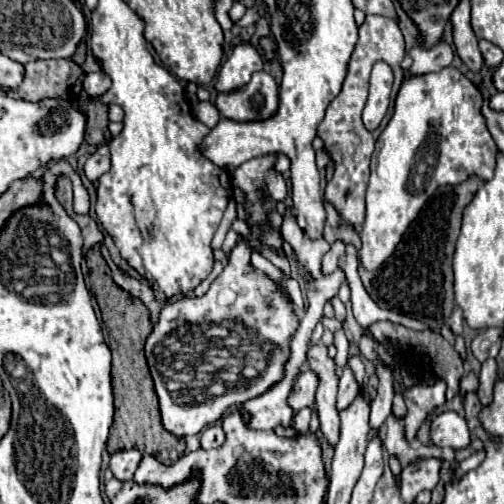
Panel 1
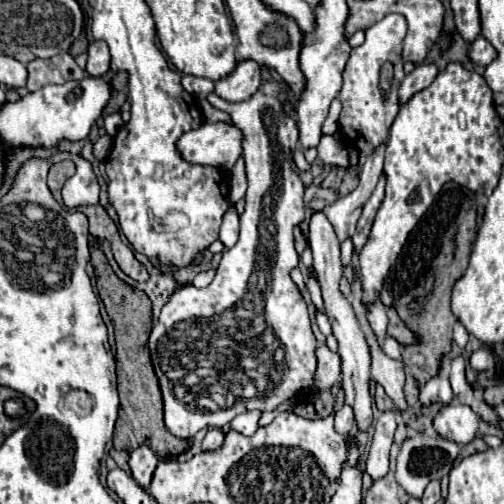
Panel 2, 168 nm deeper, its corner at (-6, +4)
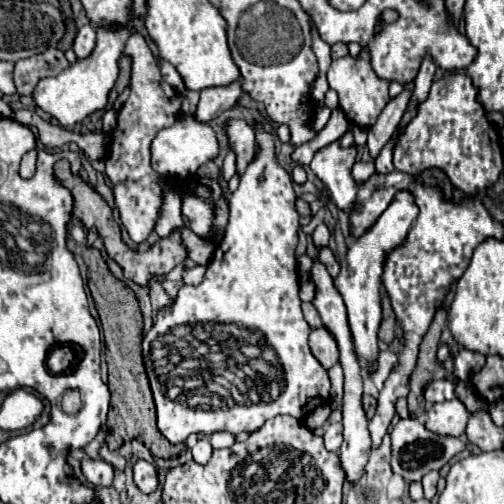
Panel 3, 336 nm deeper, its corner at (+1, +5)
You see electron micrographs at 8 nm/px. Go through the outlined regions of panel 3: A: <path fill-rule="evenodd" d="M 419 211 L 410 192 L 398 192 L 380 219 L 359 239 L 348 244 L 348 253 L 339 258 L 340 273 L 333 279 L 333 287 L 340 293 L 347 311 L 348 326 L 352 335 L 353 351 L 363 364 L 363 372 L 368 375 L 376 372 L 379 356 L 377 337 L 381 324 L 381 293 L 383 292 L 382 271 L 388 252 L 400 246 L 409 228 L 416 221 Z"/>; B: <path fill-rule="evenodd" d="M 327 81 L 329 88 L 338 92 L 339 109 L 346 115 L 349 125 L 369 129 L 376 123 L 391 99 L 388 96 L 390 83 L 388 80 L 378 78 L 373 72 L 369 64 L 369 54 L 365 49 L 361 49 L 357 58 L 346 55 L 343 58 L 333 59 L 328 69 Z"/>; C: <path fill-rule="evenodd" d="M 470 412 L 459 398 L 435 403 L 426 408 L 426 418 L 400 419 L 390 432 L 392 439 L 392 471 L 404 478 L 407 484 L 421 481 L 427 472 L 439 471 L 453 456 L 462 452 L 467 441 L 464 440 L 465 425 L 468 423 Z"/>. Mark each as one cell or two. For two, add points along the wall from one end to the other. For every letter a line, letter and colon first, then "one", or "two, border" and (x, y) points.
A: one
B: one
C: two, border (424, 420), (425, 426), (435, 433), (463, 438)

